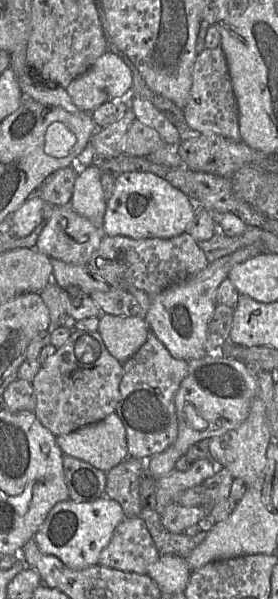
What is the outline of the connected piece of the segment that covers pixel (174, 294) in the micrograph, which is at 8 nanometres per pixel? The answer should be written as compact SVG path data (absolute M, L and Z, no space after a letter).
M248 245L234 253L210 262L202 271L189 280L178 283L151 297L151 305L145 320L161 343L175 359L186 362L206 356L206 332L215 309L216 290L236 265L255 257L262 252L257 245Z

